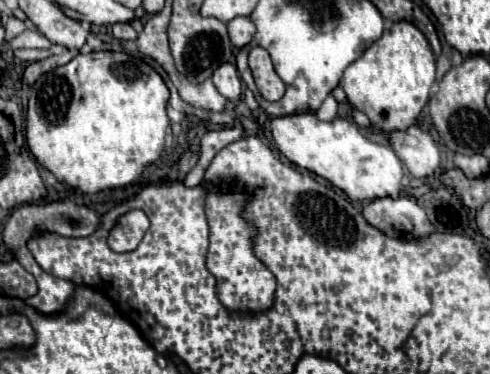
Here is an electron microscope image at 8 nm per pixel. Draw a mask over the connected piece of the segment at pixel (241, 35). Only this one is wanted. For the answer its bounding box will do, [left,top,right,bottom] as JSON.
[228,16,256,48]

